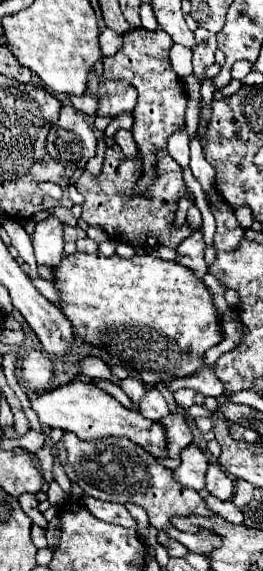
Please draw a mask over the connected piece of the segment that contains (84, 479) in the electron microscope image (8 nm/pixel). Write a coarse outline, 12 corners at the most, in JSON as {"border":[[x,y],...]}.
{"border":[[63,436],[67,476],[85,494],[145,508],[191,552],[221,536],[181,532],[175,516],[215,516],[155,456],[123,440]]}

